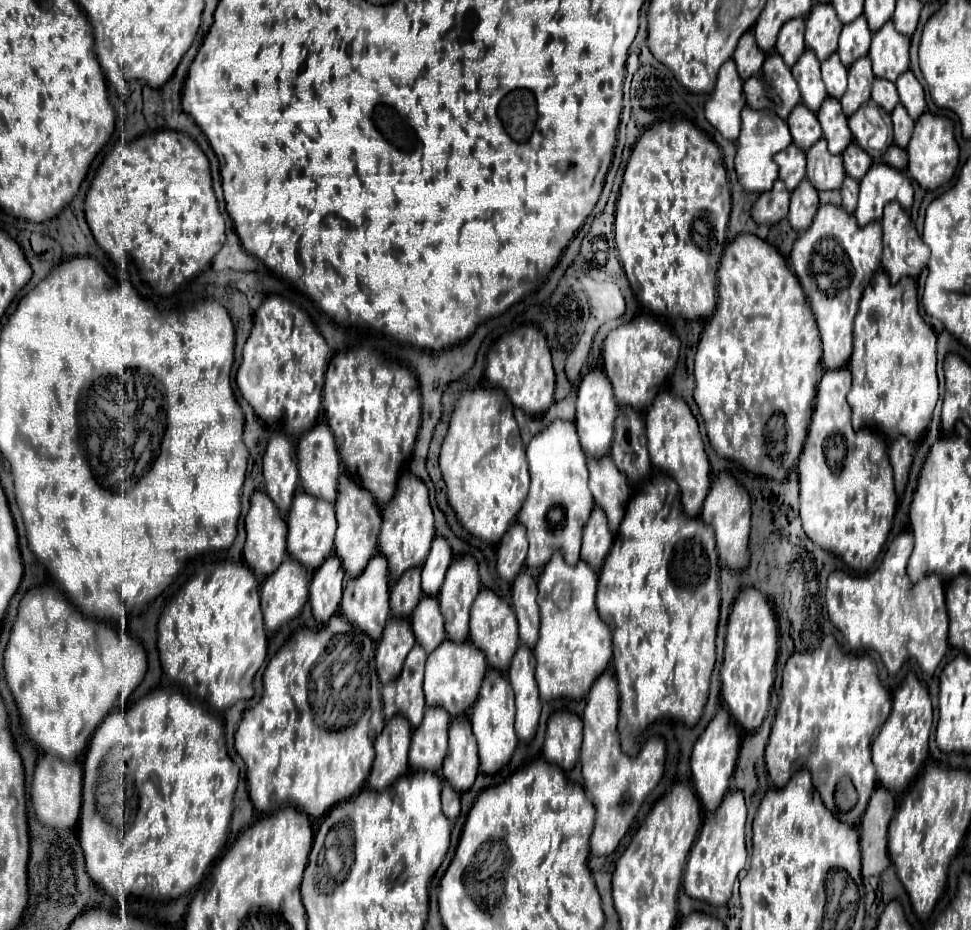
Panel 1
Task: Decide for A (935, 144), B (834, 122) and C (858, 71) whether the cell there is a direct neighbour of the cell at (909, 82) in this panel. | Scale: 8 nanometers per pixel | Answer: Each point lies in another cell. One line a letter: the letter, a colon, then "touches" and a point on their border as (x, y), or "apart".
A: touches (920, 115)
B: apart
C: apart

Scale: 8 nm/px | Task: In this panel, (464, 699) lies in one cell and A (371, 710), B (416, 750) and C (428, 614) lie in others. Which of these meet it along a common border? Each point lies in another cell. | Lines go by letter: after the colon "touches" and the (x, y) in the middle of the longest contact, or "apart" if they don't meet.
A: apart
B: touches (442, 708)
C: touches (437, 647)

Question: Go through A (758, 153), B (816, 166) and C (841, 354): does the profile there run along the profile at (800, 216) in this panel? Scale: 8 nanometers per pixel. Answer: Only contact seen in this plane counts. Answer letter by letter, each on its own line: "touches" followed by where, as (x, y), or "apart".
A: apart
B: touches (812, 185)
C: touches (812, 221)

